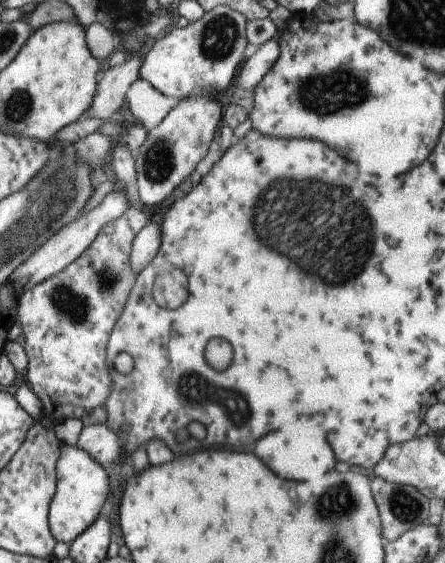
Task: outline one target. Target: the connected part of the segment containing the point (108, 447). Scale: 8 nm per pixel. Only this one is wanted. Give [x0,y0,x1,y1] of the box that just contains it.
[74,424,124,465]

